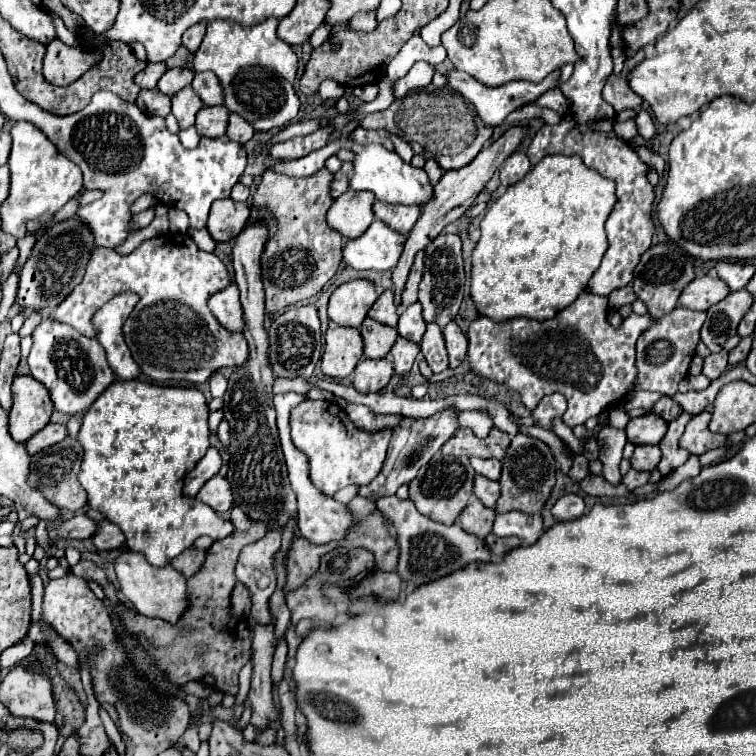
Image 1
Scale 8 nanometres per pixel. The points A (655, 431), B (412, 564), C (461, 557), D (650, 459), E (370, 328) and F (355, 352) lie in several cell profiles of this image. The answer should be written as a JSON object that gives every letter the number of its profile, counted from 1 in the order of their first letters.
{"A":1,"B":2,"C":2,"D":3,"E":4,"F":5}

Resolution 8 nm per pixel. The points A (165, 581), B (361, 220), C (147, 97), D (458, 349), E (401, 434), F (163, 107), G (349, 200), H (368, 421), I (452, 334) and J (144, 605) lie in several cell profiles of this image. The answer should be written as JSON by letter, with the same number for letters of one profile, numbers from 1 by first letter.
{"A":1,"B":2,"C":3,"D":4,"E":5,"F":3,"G":2,"H":6,"I":4,"J":1}

